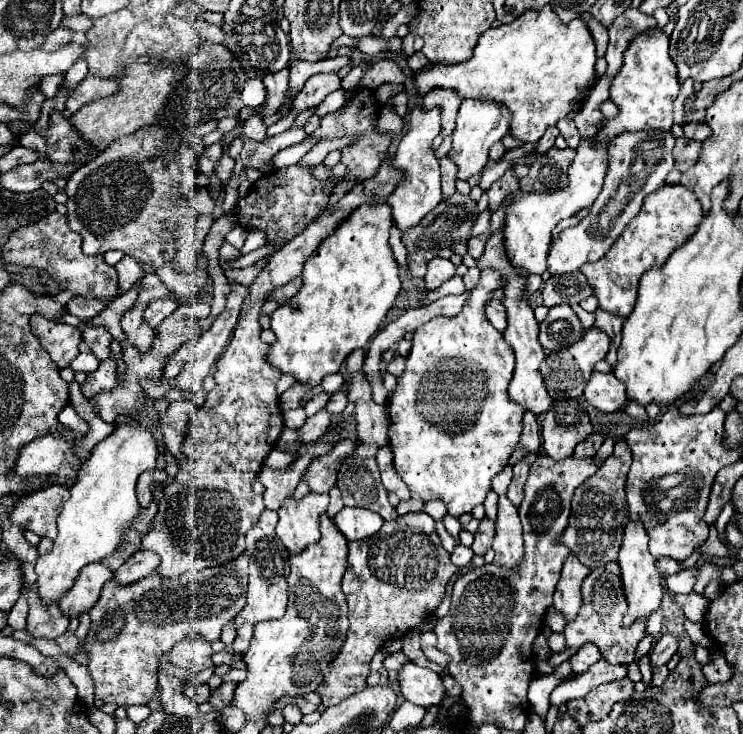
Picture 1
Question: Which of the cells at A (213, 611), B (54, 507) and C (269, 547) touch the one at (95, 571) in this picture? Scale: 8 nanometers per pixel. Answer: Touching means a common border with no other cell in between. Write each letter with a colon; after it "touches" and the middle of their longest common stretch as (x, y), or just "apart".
A: touches (99, 595)
B: apart
C: apart

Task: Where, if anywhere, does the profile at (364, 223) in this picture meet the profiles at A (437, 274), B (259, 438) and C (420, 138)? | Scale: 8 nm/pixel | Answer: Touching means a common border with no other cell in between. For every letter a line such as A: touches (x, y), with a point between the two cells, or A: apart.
A: apart
B: touches (337, 228)
C: touches (390, 210)

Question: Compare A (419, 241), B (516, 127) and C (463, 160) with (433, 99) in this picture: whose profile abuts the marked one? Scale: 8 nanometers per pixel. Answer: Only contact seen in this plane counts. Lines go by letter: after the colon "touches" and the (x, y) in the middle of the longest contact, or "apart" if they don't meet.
A: apart
B: touches (446, 89)
C: touches (456, 117)

